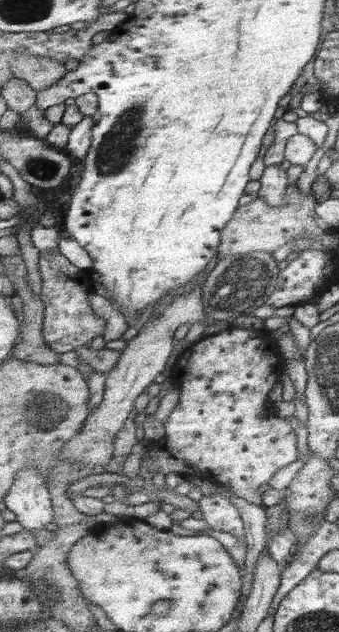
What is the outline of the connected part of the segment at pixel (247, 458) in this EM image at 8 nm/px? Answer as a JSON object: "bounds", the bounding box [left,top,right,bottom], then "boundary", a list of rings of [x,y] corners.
{"bounds":[138,326,301,505],"boundary":[[[231,326],[219,334],[206,335],[200,342],[196,341],[178,356],[176,359],[176,377],[178,378],[173,383],[174,386],[178,386],[180,389],[180,398],[167,421],[163,424],[166,429],[166,435],[158,443],[156,441],[149,443],[149,449],[144,456],[144,461],[141,463],[141,469],[138,474],[141,478],[152,479],[154,475],[160,472],[164,475],[174,472],[185,478],[207,479],[214,485],[230,489],[236,496],[248,501],[248,503],[262,505],[262,494],[258,493],[258,489],[262,485],[268,484],[268,481],[276,475],[277,471],[280,471],[283,467],[288,467],[290,463],[298,461],[301,457],[300,453],[298,453],[298,435],[294,431],[294,425],[290,425],[290,421],[286,421],[287,417],[279,414],[277,408],[271,408],[272,402],[268,398],[270,391],[280,382],[280,377],[282,377],[287,361],[280,353],[277,341],[272,340],[269,335],[270,330],[266,328],[248,330]]]}

